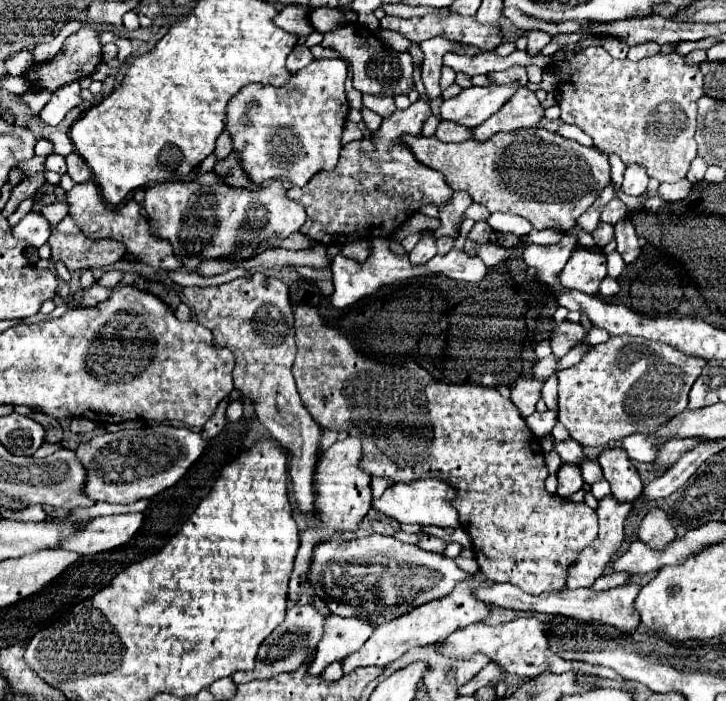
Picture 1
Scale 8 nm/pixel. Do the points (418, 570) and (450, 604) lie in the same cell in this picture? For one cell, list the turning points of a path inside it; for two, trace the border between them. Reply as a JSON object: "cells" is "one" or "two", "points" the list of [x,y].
{"cells":"two","points":[[374,628],[397,619],[397,617],[405,615],[405,613],[425,603],[429,603],[429,601],[449,595],[457,583],[470,579],[471,575]]}

